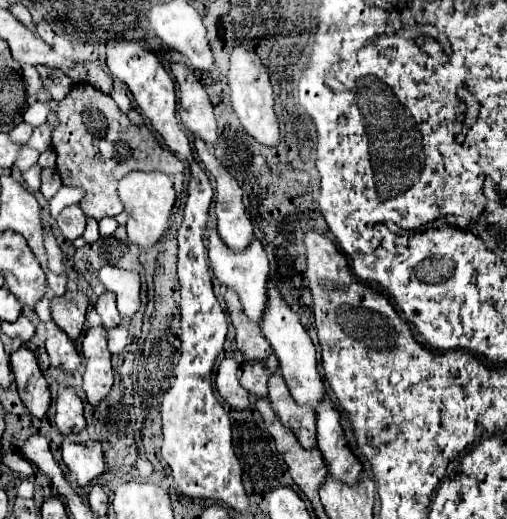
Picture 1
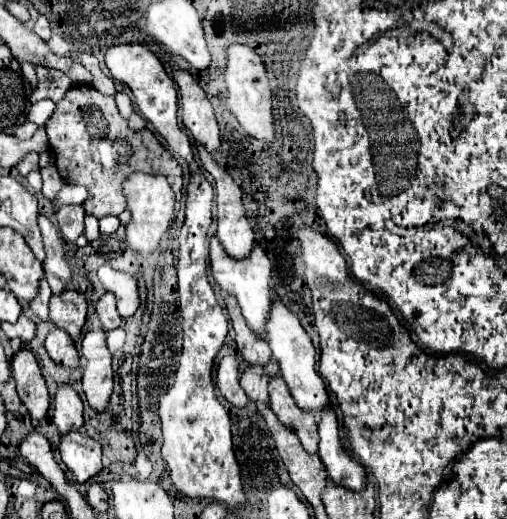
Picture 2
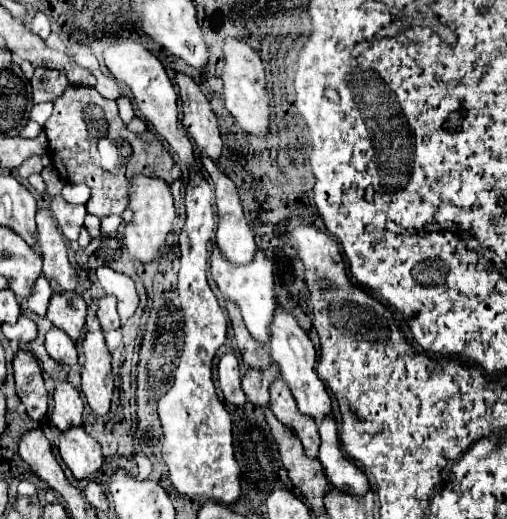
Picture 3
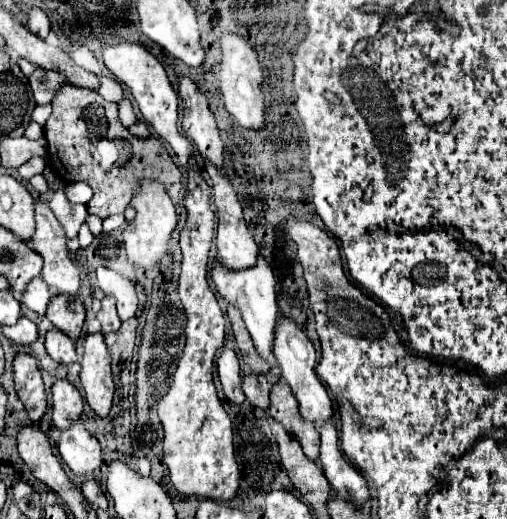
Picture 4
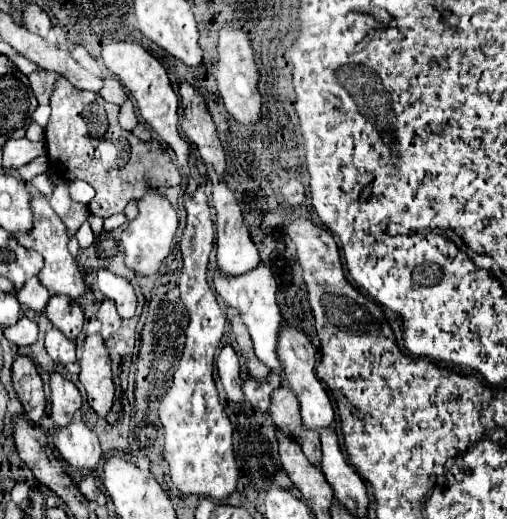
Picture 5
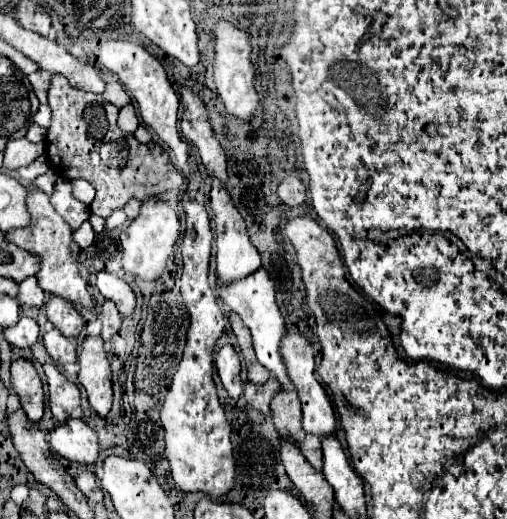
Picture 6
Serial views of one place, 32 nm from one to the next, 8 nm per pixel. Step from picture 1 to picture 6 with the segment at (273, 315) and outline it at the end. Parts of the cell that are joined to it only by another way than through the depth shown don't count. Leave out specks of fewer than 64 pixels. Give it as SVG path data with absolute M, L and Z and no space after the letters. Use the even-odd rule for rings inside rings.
M288 330L284 334L282 342L280 342L280 356L284 358L284 364L288 366L288 376L292 378L292 384L298 392L300 402L302 402L302 426L304 426L304 430L312 432L312 434L318 434L318 436L332 434L334 426L336 426L336 418L334 418L334 410L332 410L332 404L330 404L330 398L328 398L326 390L316 380L312 344L302 334Z

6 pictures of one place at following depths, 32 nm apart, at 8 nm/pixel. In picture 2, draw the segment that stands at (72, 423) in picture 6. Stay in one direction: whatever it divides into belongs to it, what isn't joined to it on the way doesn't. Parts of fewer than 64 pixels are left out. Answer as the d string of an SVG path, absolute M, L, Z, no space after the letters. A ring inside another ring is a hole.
M68 432L66 436L62 436L60 454L64 464L80 484L88 482L104 468L100 442L84 436L82 432Z

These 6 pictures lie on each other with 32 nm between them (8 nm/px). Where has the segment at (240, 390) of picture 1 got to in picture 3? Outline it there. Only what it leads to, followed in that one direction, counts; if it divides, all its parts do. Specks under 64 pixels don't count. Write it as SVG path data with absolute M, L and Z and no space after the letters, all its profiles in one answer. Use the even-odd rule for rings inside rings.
M224 354L218 362L218 384L224 398L234 406L244 406L246 396L240 388L240 370L234 354Z

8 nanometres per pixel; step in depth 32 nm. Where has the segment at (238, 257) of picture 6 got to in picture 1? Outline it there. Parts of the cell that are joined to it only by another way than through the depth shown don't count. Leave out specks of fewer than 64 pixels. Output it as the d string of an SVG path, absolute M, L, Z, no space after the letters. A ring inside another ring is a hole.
M194 138L194 146L196 146L196 152L198 152L202 164L206 166L206 170L214 178L214 196L216 196L216 208L214 210L216 210L216 218L218 218L218 234L234 252L242 252L252 240L252 222L246 216L246 208L242 202L244 192L238 186L236 178L220 164L220 160L214 156L214 152L204 142L200 142L200 138Z

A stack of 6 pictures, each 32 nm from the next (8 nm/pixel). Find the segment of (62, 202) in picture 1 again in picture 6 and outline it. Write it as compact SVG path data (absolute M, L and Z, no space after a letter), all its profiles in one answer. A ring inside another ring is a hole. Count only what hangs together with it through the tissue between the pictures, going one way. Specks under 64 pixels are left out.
M74 180L74 182L72 182L72 192L74 192L72 196L78 198L78 200L80 200L82 204L86 204L86 206L94 200L94 188L92 188L86 180Z

